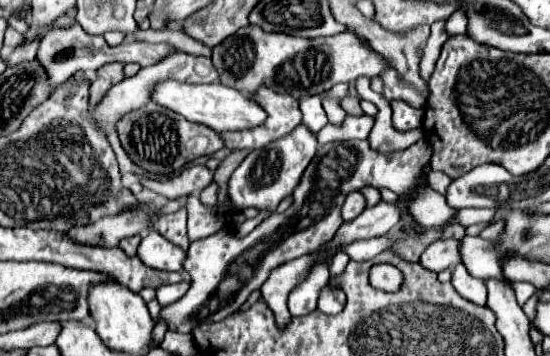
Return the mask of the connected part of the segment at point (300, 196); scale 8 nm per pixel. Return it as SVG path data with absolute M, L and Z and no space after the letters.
M426 138L418 140L406 150L392 154L374 152L366 140L330 142L318 148L314 160L302 174L302 182L294 190L294 202L284 214L270 214L248 236L236 238L232 232L218 230L216 234L190 244L184 270L190 274L192 286L184 298L162 308L160 318L168 322L170 330L190 332L196 324L220 322L234 310L238 310L248 296L258 290L268 272L292 258L316 252L330 242L342 224L340 206L346 192L354 192L362 186L390 188L396 194L412 192L420 182L422 164L430 162L432 148Z

